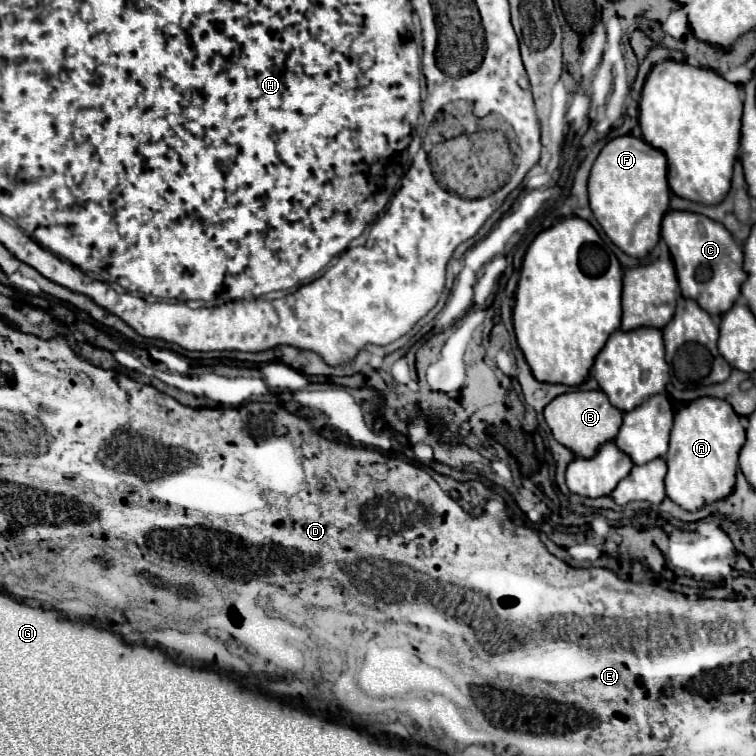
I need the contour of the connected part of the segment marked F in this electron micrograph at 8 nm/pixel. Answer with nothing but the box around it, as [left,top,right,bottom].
[589,136,669,258]

